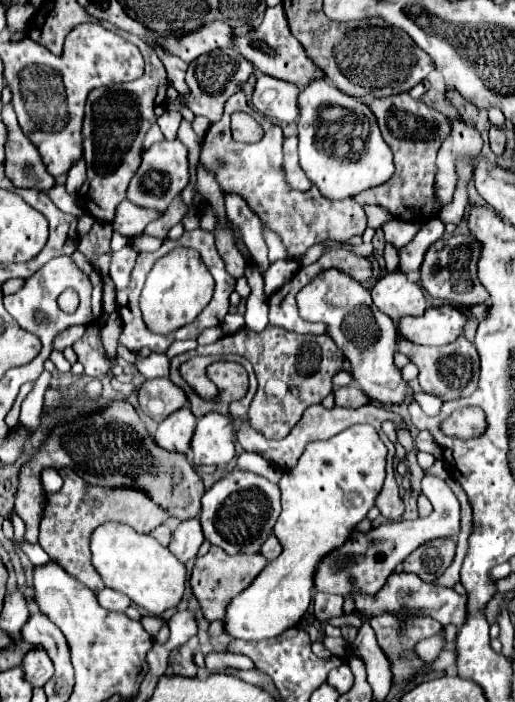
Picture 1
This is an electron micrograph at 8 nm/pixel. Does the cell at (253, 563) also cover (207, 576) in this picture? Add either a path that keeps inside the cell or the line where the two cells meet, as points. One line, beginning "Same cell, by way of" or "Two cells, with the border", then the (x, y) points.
Same cell, by way of (230, 564)

